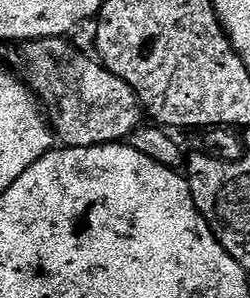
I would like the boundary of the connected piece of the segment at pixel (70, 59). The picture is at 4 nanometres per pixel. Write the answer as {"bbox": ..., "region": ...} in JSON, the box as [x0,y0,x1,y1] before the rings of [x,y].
{"bbox":[25,38,144,146],"region":[[[48,38],[27,45],[25,50],[30,70],[38,74],[38,86],[51,102],[55,120],[70,129],[69,145],[103,146],[129,139],[144,122],[143,107],[134,87],[106,69],[97,57],[89,58],[68,43],[66,38]]]}

